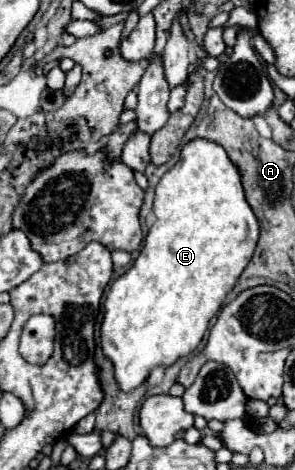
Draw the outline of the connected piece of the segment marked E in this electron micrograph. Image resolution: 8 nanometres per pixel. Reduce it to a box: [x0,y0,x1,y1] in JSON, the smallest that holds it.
[101,139,259,393]

